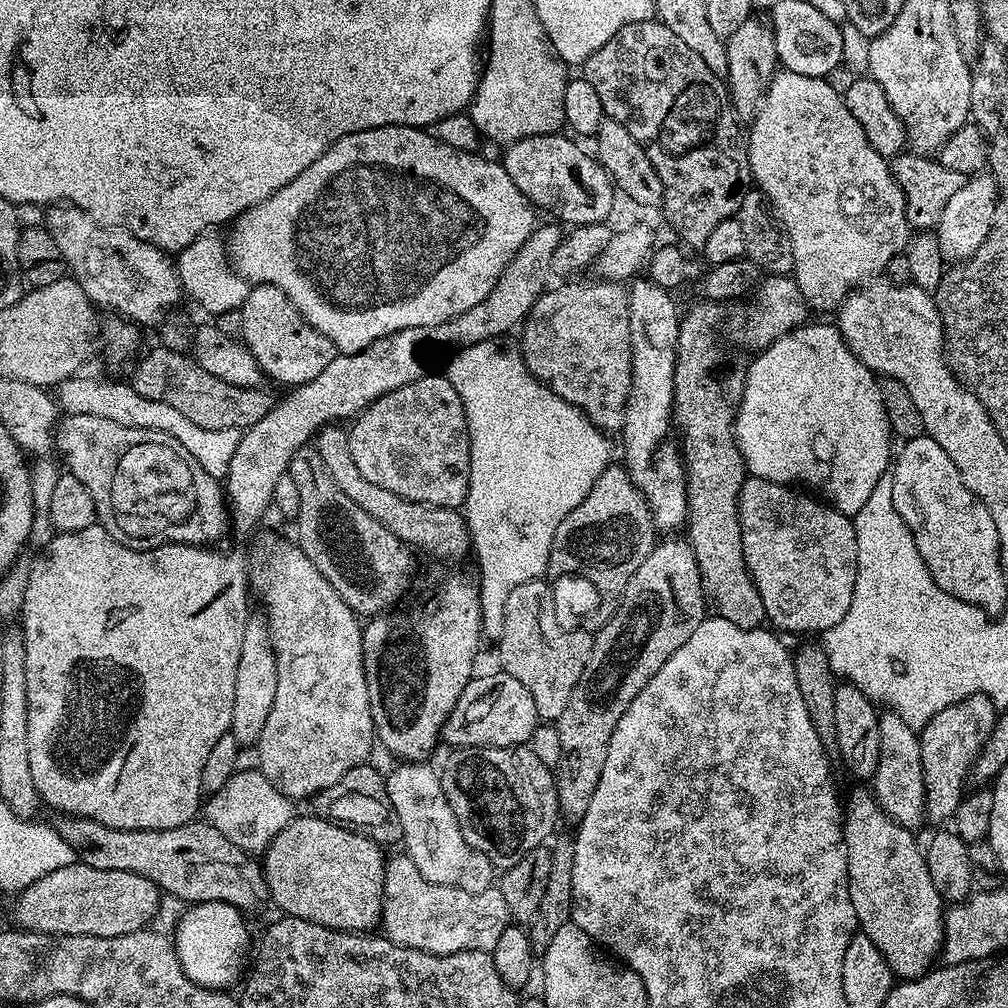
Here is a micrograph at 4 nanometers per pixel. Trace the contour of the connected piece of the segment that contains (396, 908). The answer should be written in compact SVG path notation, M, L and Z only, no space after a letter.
M407 854L399 855L393 860L391 857L384 866L382 932L387 939L435 956L470 950L491 953L492 948L498 946L502 930L510 926L506 898L502 898L499 887L467 892L454 886L426 882Z

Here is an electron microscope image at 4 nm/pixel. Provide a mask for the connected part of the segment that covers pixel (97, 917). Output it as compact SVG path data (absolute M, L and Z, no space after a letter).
M77 862L70 866L62 866L62 870L50 870L50 874L46 874L42 878L38 878L30 886L19 889L16 905L12 908L12 916L16 919L15 927L25 932L41 932L47 936L97 936L98 938L118 938L122 934L134 934L135 932L143 932L151 925L155 918L156 911L159 909L159 902L162 893L158 886L154 886L154 882L150 882L150 878L142 878L142 874L130 874L126 870L98 870L94 866L83 862Z

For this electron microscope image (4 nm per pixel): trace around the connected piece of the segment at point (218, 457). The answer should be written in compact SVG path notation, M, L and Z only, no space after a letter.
M77 374L66 378L61 384L55 385L54 399L56 407L64 416L74 414L94 414L94 418L110 418L110 422L118 422L118 426L158 430L162 434L170 434L194 454L198 466L206 470L214 479L223 481L230 470L230 458L234 458L234 450L238 450L241 429L202 430L190 418L186 418L178 410L166 406L166 402L154 402L150 398L138 394L131 383L110 384L106 380L95 380L92 376Z

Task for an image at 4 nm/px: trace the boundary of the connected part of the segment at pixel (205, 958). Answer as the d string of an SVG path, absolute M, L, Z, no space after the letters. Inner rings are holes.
M221 900L191 905L174 925L176 931L174 943L178 962L186 978L190 978L203 988L231 989L231 984L236 979L237 981L241 979L250 960L248 928L244 925L244 920L246 920L245 913ZM244 963L246 963L245 968ZM240 971L242 971L241 976Z

